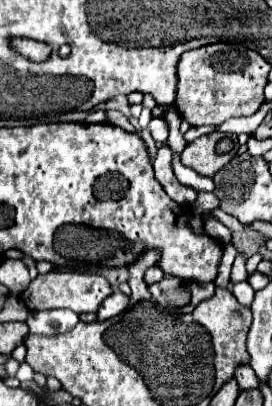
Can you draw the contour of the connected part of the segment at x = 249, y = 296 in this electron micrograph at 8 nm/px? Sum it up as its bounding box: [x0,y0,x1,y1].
[233,281,255,307]

